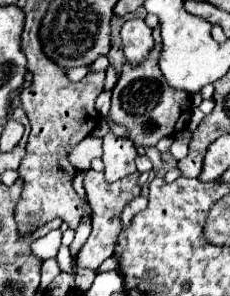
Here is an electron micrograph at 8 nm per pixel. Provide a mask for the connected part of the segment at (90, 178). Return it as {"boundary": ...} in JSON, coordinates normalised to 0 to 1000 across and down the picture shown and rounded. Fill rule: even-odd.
{"boundary":[[[383,571],[374,591],[365,591],[365,639],[374,639],[374,659],[383,659],[383,679],[391,679],[391,699],[409,699],[409,733],[400,733],[400,787],[374,814],[374,828],[357,834],[357,848],[339,855],[330,882],[357,909],[426,909],[461,875],[478,875],[496,861],[496,834],[513,821],[513,794],[522,794],[522,720],[539,706],[539,693],[557,679],[574,679],[583,666],[609,659],[609,632],[591,625],[591,605],[609,598],[609,584],[574,584],[557,598],[539,598],[530,611],[504,611],[504,618],[461,618],[452,605],[452,584],[443,578],[409,578],[409,571]]]}

